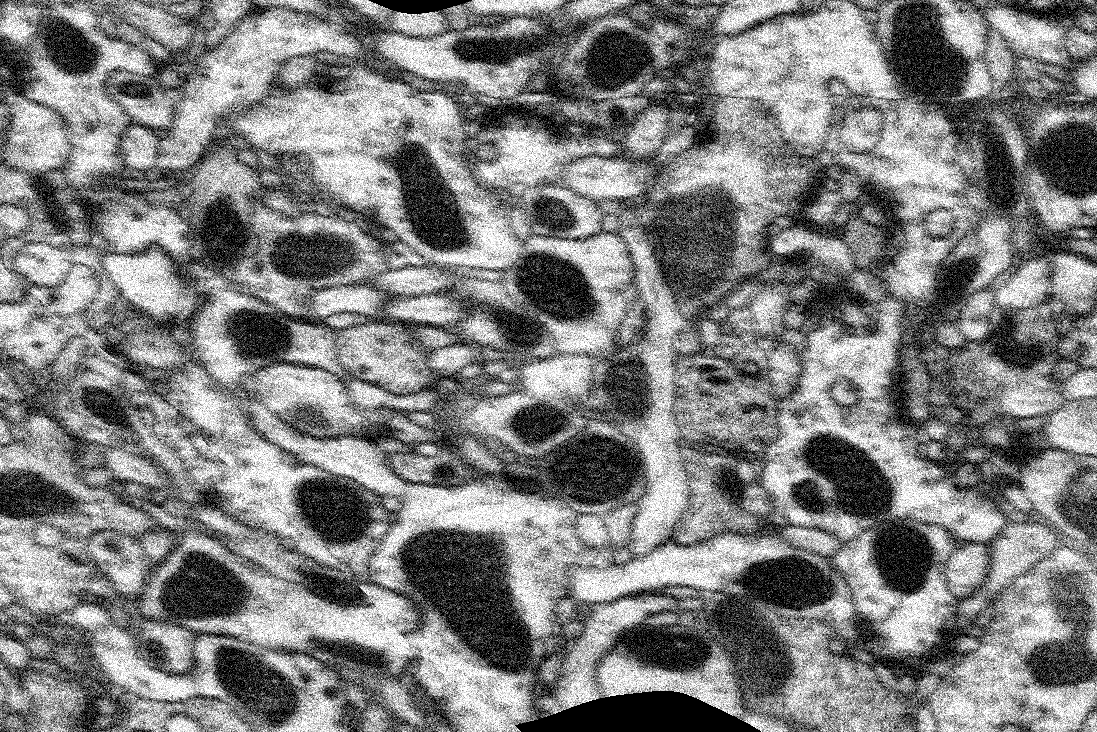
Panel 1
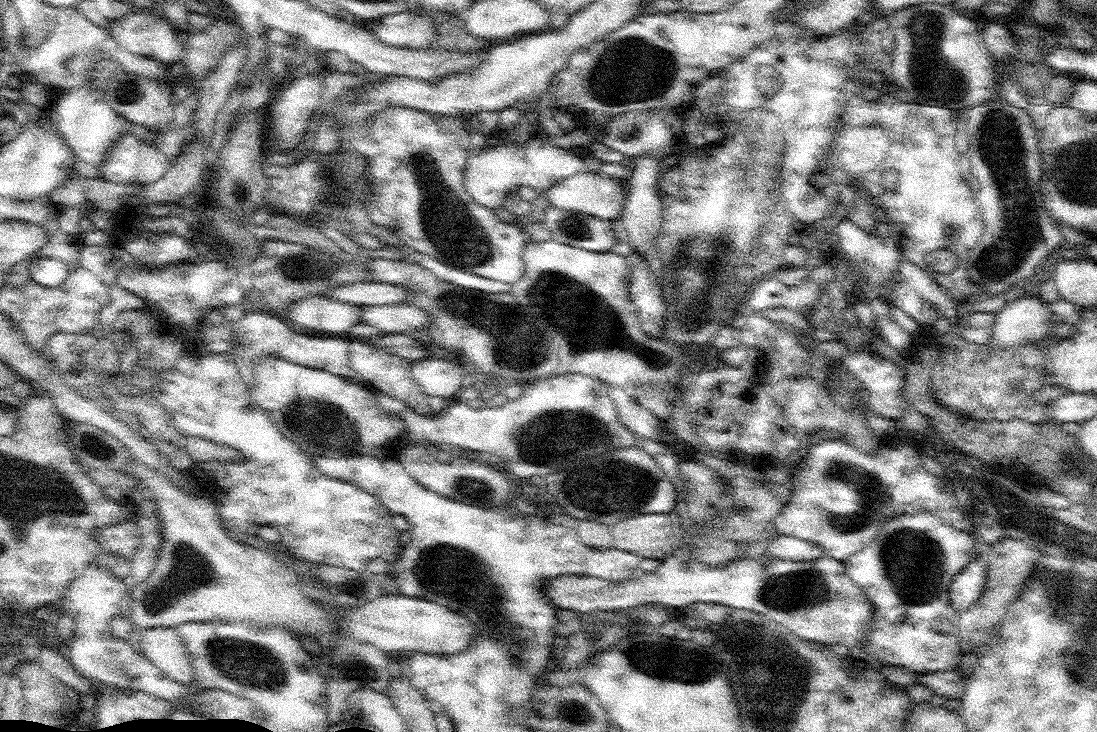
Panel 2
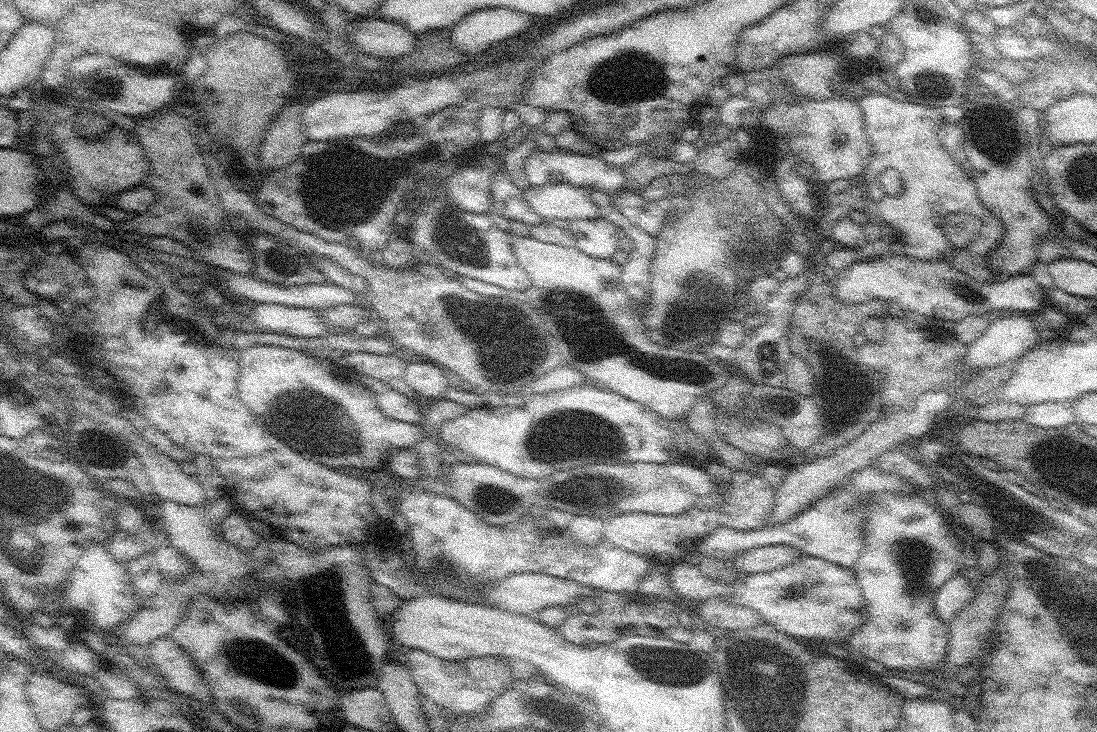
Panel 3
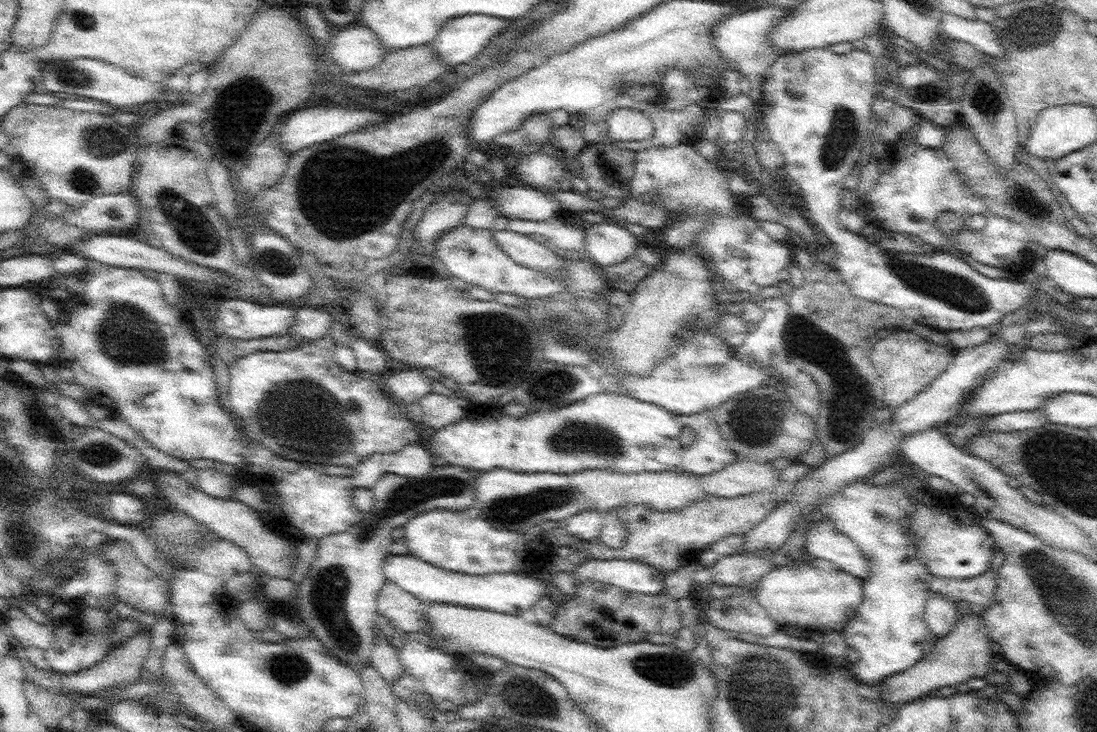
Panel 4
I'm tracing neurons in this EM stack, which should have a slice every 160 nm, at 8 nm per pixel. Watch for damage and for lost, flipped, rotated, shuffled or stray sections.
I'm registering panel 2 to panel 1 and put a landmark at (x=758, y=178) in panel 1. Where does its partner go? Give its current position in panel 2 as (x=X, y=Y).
(x=770, y=188)

